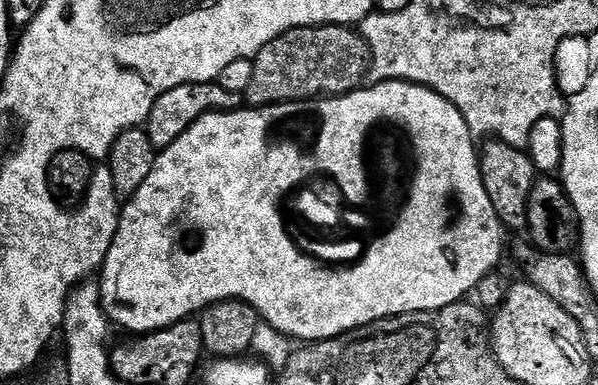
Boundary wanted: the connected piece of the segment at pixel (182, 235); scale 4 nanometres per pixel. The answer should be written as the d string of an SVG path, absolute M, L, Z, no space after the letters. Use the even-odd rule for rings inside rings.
M379 81L366 84L360 89L353 90L352 93L344 93L342 97L319 97L309 101L309 119L313 121L303 121L303 133L295 133L297 143L285 145L283 103L208 113L195 123L191 123L191 127L187 127L187 131L179 135L179 139L175 139L171 147L158 152L155 167L151 175L147 175L147 183L143 183L143 187L139 187L139 191L135 191L132 197L124 202L121 222L113 246L111 251L107 251L107 259L103 263L105 274L99 277L101 308L105 310L105 314L109 316L114 326L122 325L123 328L130 329L130 334L133 335L155 333L158 329L166 329L168 325L190 320L194 315L204 313L207 307L220 301L242 301L251 303L251 307L255 307L255 311L261 316L262 322L275 327L275 331L279 331L284 337L296 339L301 343L316 343L352 333L360 325L382 321L384 317L394 317L404 313L430 313L453 305L457 301L468 298L475 283L479 283L479 279L483 279L500 266L497 264L501 261L503 226L501 220L495 215L495 207L491 207L491 199L487 199L487 187L483 187L479 149L478 146L477 149L473 146L475 134L467 127L461 112L450 101L443 99L443 95L439 95L425 85L416 85L410 81ZM369 121L401 121L401 129L409 129L409 137L417 137L417 185L425 185L425 193L417 193L417 209L409 209L409 217L399 217L399 213L389 213L389 217L383 217L383 223L371 223L369 229L361 231L360 248L356 250L358 253L353 266L350 269L340 269L339 266L329 262L337 257L336 251L333 250L337 241L333 237L328 237L328 233L332 229L344 230L351 224L351 219L369 219L367 207L370 201L363 199L363 203L351 203L345 198L345 193L350 199L356 198L355 169L359 169L361 177L369 177L369 169L361 169L361 137L369 137ZM399 219L401 219L401 233L393 233L393 241L377 241L382 231L385 237L381 239L387 239L387 235L397 227Z

